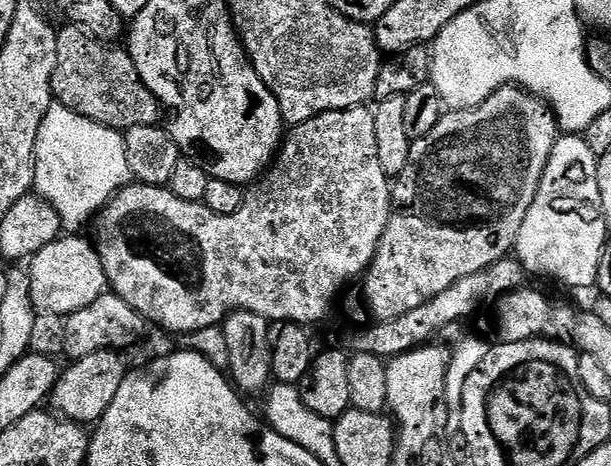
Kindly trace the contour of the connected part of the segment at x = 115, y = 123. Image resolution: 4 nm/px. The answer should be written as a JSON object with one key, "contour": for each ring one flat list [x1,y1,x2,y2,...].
{"contour":[[70,23,64,26,64,29,58,30,57,65,51,81,54,100,69,107,69,111,110,129,126,131,133,127,159,125,159,100,152,95,149,87,145,87,141,75,137,75,130,52,97,40,80,26]]}

